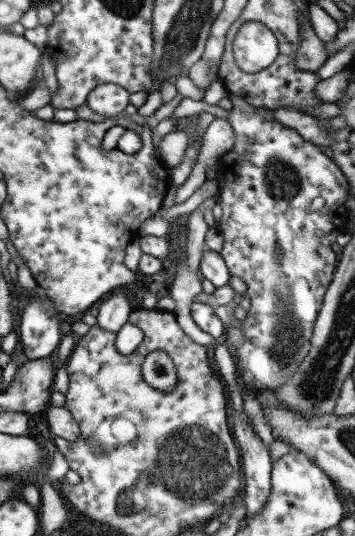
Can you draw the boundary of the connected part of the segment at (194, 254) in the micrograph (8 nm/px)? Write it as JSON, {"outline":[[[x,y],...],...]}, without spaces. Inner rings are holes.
{"outline":[[[216,196],[206,198],[187,217],[186,224],[188,226],[188,232],[185,241],[186,259],[184,263],[188,266],[188,270],[190,271],[199,270],[198,264],[202,250],[205,248],[203,238],[208,226],[204,220],[202,220],[203,211],[205,208],[212,209],[215,204],[217,204]]]}

